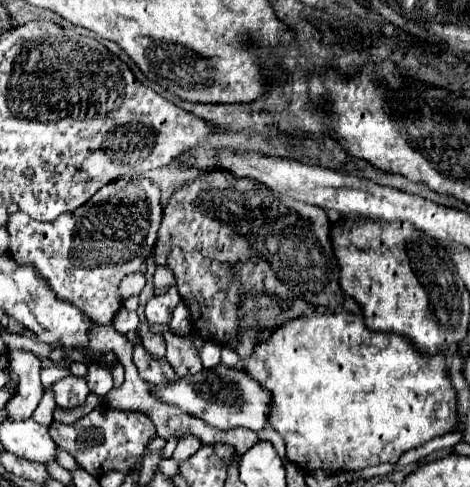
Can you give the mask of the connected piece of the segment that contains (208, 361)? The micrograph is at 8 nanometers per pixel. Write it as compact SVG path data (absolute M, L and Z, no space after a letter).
M206 341L199 353L204 369L212 369L221 362L222 345Z

